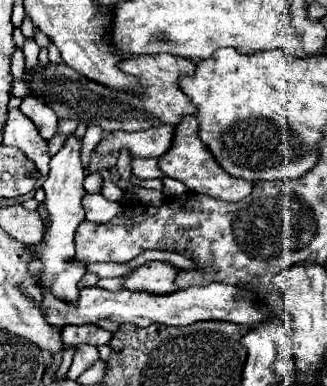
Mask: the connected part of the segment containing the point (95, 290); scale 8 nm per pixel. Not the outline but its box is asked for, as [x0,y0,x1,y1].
[39,284,263,326]

